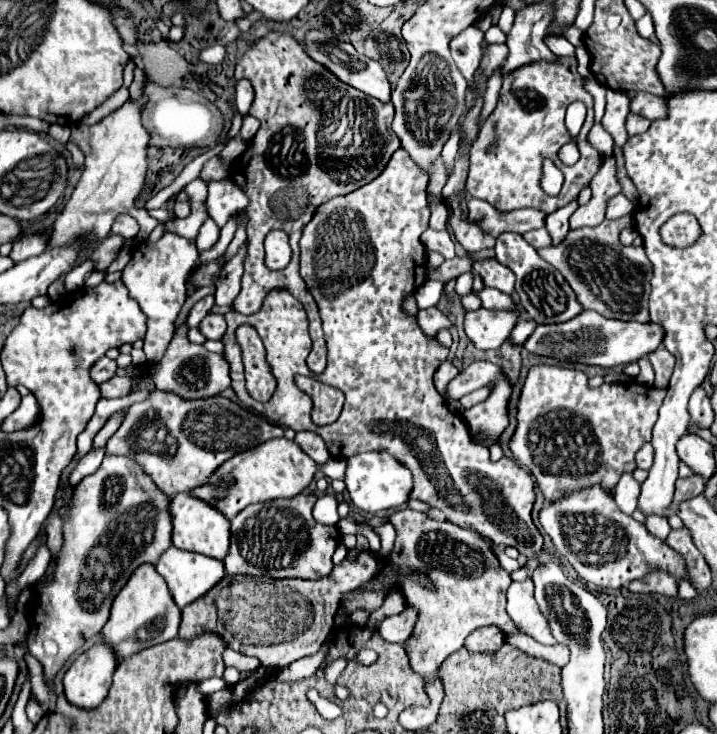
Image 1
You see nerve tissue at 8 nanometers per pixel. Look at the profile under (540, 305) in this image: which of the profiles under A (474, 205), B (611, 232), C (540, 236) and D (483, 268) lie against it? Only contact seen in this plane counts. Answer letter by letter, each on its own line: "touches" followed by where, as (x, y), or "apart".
A: touches (510, 231)
B: touches (563, 277)
C: touches (528, 243)
D: touches (509, 269)

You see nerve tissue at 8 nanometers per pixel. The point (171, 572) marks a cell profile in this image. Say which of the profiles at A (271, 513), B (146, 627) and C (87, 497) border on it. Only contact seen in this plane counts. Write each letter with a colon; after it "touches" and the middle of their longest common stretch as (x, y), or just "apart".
A: touches (224, 567)
B: touches (167, 587)
C: touches (161, 554)

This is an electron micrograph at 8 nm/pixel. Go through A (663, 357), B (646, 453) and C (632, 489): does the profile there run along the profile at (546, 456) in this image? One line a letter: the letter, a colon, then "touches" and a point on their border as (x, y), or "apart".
A: touches (659, 388)
B: touches (638, 451)
C: touches (620, 477)

